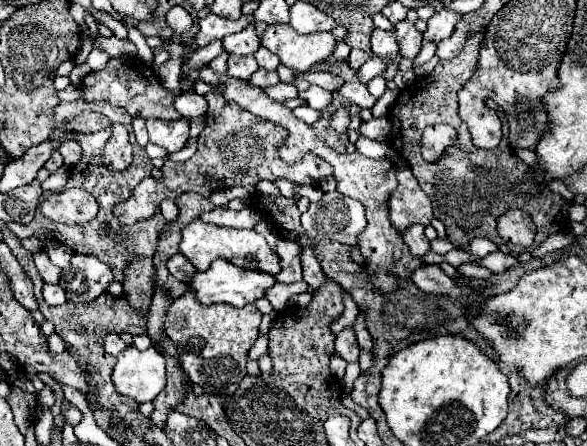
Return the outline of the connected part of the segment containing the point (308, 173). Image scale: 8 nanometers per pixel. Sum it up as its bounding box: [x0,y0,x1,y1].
[114,93,333,225]

